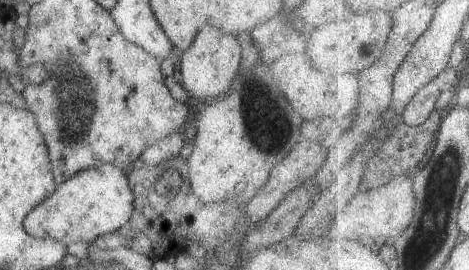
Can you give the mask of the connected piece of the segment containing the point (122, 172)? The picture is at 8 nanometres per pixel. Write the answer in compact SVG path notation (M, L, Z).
M112 163L88 167L74 173L57 185L54 193L38 203L24 219L24 230L44 241L55 240L64 245L93 243L96 237L120 229L133 215L134 195L125 169Z

